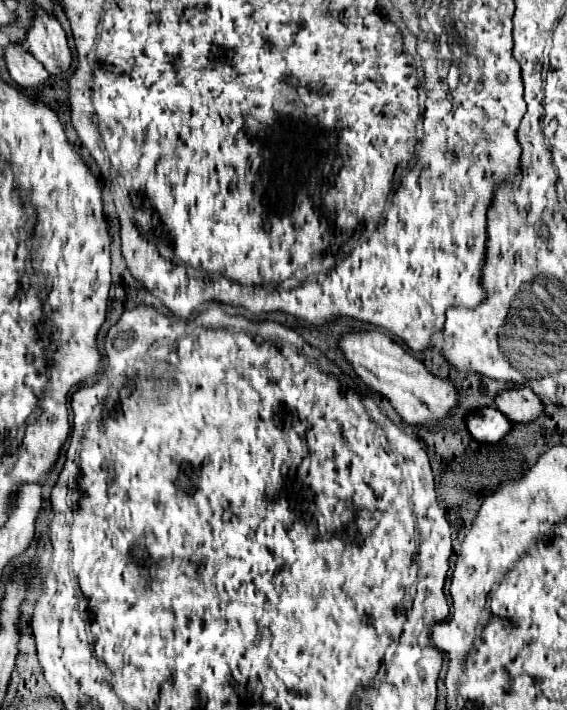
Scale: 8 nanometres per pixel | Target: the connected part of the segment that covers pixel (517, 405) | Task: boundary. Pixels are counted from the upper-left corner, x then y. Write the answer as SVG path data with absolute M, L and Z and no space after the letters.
M519 387L499 393L495 405L515 423L531 423L545 413L543 401L529 387Z

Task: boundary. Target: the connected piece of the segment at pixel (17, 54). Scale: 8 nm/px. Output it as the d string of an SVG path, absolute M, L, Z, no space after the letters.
M9 43L9 47L5 49L5 61L11 79L23 89L43 89L49 81L49 73L45 71L45 67L37 63L33 55L21 45Z

